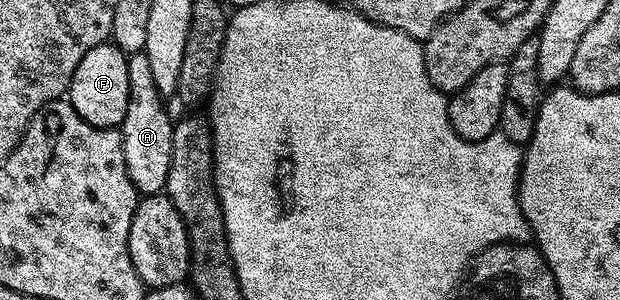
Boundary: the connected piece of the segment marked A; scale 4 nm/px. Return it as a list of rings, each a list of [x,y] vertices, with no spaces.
[[[144,53],[128,56],[129,100],[125,120],[120,125],[123,153],[127,157],[127,171],[135,189],[141,195],[160,195],[165,190],[167,169],[171,169],[171,145],[174,120],[165,112],[166,100],[155,89],[151,78],[151,64]]]

